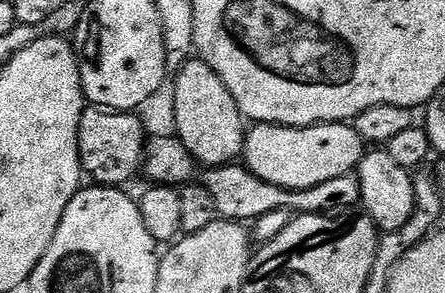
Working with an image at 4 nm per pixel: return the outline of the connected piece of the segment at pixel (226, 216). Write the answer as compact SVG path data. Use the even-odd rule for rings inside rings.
M244 163L219 164L203 177L205 188L215 198L217 214L223 220L252 222L263 218L263 214L272 214L275 210L287 210L303 216L319 216L322 214L349 214L361 203L361 187L359 178L353 172L343 174L339 178L331 178L327 182L319 182L319 186L310 188L284 188L275 186L275 182L263 182Z

